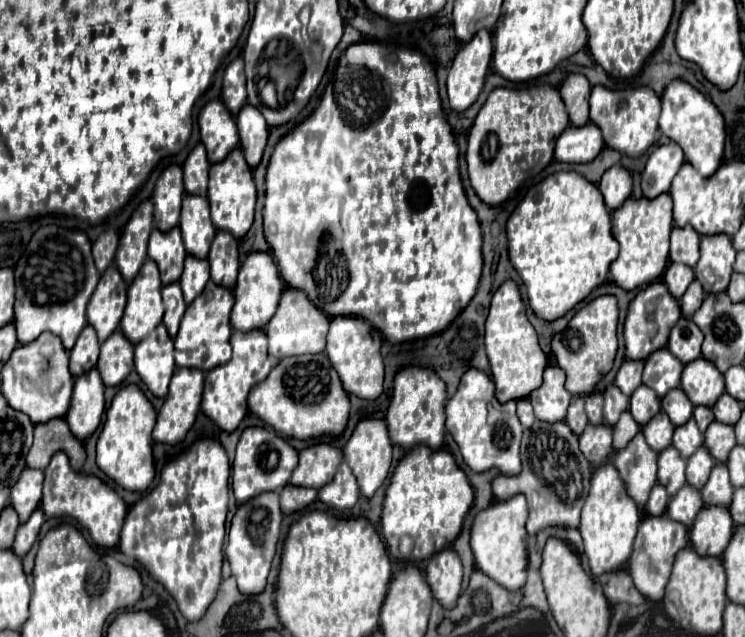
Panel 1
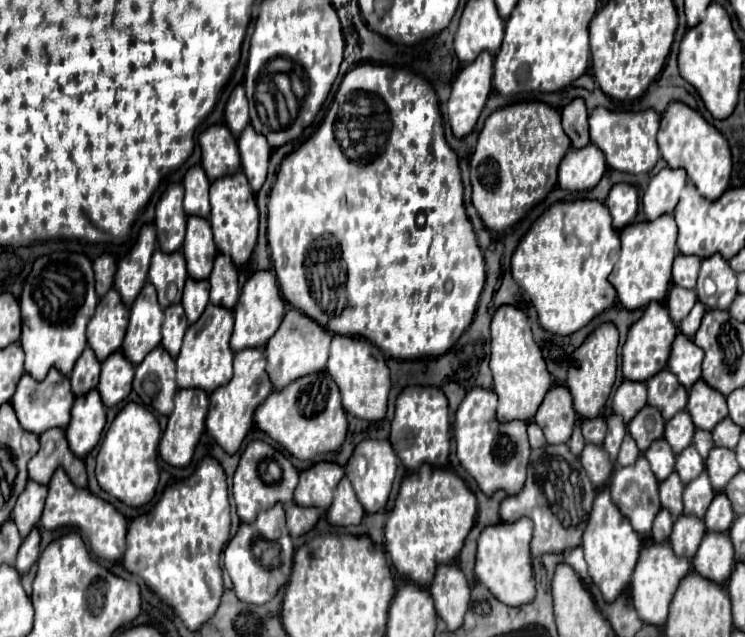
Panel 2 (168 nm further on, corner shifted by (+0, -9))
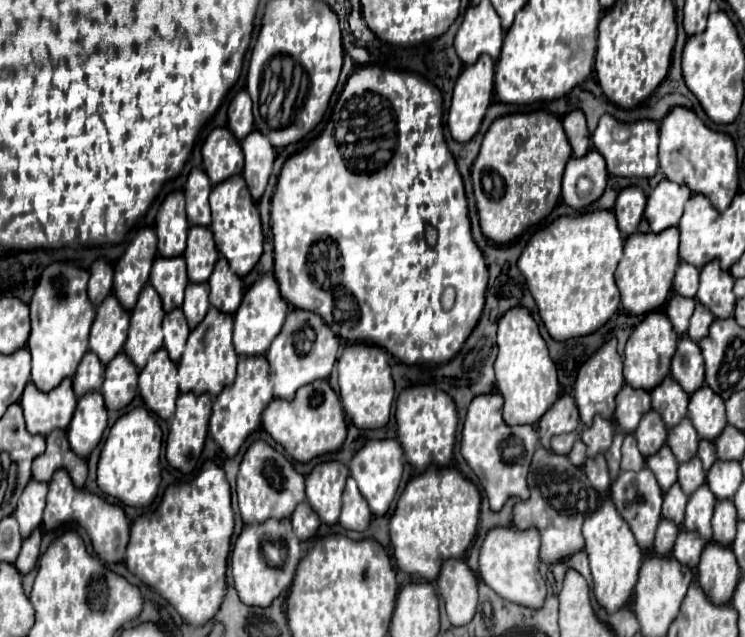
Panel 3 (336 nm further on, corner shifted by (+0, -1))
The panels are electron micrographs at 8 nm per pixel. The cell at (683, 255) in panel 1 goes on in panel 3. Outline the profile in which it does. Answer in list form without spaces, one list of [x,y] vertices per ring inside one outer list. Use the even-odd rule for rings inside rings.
[[[682,261],[676,271],[676,279],[674,279],[674,293],[694,299],[698,281],[700,281],[700,269],[696,269],[694,265],[684,265]]]

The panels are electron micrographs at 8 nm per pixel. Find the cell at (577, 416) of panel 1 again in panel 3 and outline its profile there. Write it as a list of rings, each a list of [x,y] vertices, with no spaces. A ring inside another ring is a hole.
[[[576,441],[576,445],[574,445],[572,453],[568,455],[568,459],[570,459],[572,465],[576,465],[576,467],[582,467],[582,465],[584,465],[586,453],[584,453],[584,443],[582,443],[582,441]]]

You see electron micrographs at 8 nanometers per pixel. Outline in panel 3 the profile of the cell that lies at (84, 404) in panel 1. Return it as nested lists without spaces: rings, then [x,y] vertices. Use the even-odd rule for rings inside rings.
[[[94,391],[80,397],[70,429],[66,431],[72,451],[78,457],[88,459],[92,449],[102,441],[106,425],[108,425],[108,413],[100,393]]]

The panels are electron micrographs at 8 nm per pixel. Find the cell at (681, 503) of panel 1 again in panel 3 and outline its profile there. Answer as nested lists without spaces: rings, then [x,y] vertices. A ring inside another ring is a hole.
[[[680,531],[672,557],[676,557],[676,561],[680,561],[680,565],[688,565],[688,569],[696,569],[700,563],[700,553],[704,549],[704,541],[698,537],[698,533],[690,533],[690,531]]]

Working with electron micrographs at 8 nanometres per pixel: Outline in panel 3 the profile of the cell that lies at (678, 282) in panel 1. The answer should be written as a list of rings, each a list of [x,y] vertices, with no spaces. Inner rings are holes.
[[[672,297],[666,305],[666,315],[672,321],[672,327],[676,329],[678,335],[684,335],[690,325],[690,317],[694,313],[696,299],[686,299],[686,297]]]

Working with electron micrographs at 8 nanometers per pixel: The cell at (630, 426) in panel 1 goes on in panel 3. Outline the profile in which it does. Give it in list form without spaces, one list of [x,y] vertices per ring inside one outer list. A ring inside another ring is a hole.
[[[626,435],[622,443],[622,471],[640,471],[644,465],[644,457],[636,447],[634,435]]]

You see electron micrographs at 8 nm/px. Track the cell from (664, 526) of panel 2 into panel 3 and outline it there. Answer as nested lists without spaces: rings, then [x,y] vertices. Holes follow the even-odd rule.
[[[662,519],[656,531],[656,539],[654,539],[654,553],[660,557],[668,557],[672,553],[672,545],[678,537],[678,531],[680,527],[674,521]]]

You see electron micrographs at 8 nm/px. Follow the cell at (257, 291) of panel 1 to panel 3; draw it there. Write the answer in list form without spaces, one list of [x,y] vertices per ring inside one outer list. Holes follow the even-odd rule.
[[[272,275],[260,277],[244,295],[240,309],[234,313],[234,349],[238,355],[264,355],[274,341],[274,337],[280,333],[284,319],[288,313],[288,303],[280,297],[276,279]]]

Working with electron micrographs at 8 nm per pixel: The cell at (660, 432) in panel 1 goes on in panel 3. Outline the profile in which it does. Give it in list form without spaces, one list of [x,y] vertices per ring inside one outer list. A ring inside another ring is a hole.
[[[664,445],[652,457],[648,457],[646,465],[654,473],[658,485],[664,493],[678,481],[678,461],[676,461],[676,457],[672,457],[672,451],[668,445]]]

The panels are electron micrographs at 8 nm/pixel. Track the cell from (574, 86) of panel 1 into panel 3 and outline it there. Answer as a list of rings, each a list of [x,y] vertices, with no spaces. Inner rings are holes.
[[[572,111],[562,119],[568,143],[574,151],[574,157],[584,157],[590,151],[590,133],[586,127],[586,117],[582,111]]]

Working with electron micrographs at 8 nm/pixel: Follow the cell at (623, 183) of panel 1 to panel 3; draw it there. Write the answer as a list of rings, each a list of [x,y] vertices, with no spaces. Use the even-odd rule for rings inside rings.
[[[626,187],[620,191],[614,207],[614,215],[618,219],[618,227],[624,237],[638,231],[640,219],[644,215],[646,207],[646,195],[638,187]]]

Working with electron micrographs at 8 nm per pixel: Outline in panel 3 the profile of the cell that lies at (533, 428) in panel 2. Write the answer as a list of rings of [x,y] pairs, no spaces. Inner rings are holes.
[[[572,431],[572,433],[564,433],[564,435],[558,435],[552,439],[552,451],[558,453],[558,455],[568,455],[574,441],[578,439],[578,433]]]

